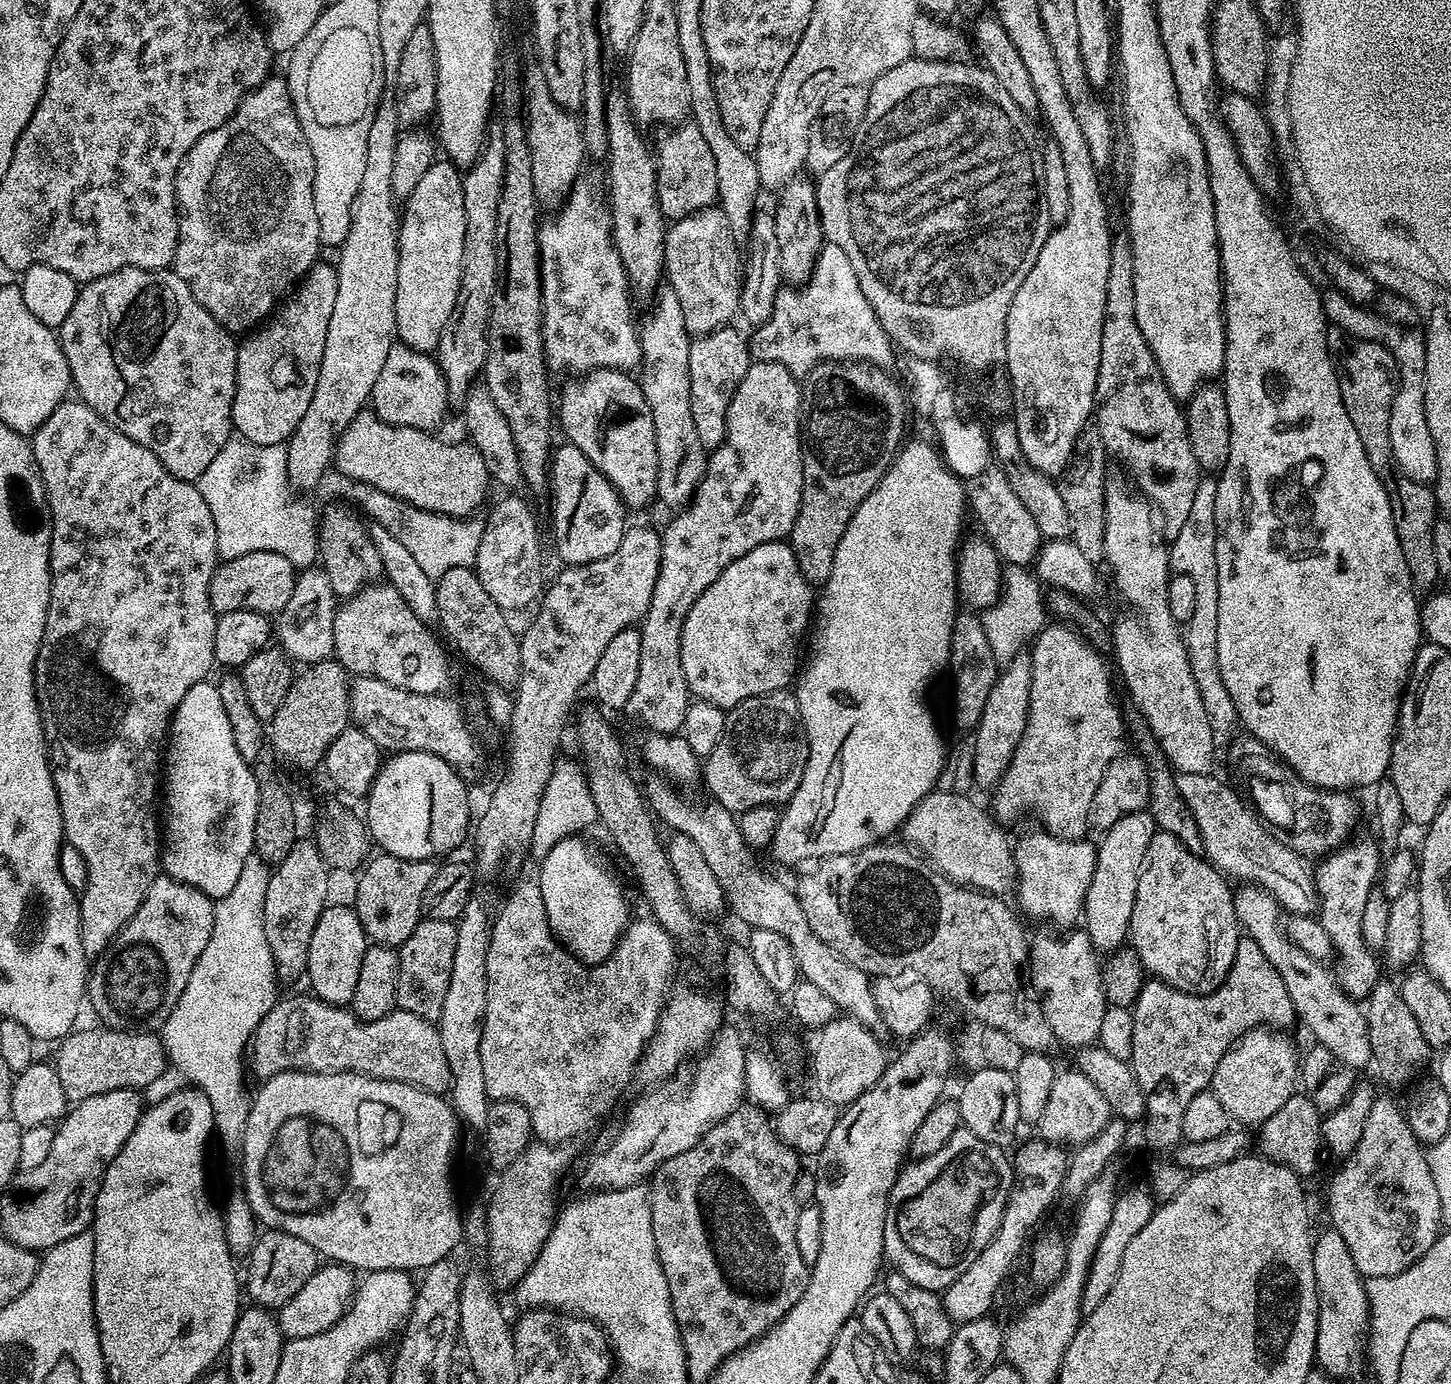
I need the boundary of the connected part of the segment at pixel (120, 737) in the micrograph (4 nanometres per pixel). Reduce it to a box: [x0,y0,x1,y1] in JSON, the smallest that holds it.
[30,402,218,958]

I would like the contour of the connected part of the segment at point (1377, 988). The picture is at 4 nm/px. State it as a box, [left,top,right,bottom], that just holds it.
[1365,980,1432,1088]

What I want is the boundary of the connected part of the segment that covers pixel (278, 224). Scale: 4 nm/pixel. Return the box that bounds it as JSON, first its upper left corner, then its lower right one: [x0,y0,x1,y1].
[174,75,322,334]

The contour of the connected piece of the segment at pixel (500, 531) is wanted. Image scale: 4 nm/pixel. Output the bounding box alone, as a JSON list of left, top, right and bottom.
[474,496,545,614]

